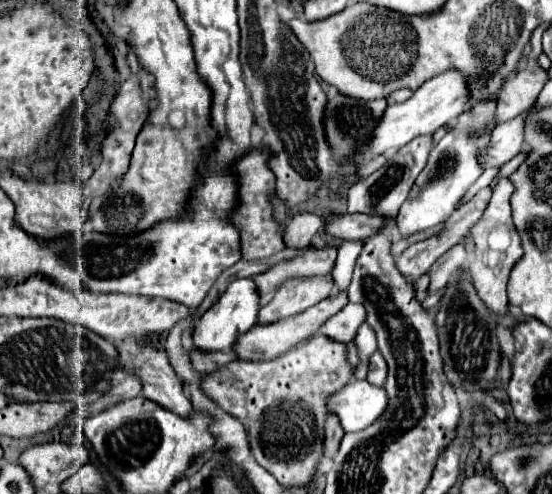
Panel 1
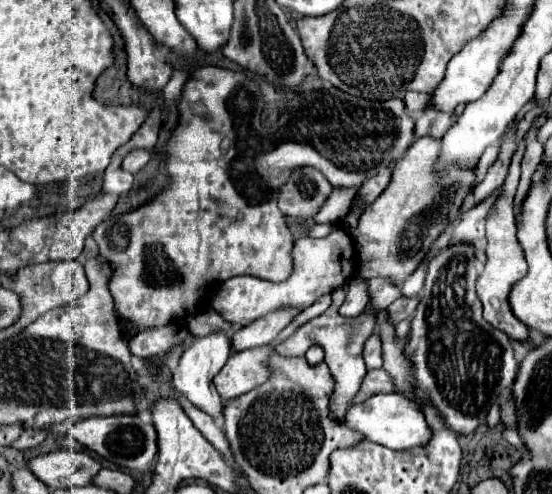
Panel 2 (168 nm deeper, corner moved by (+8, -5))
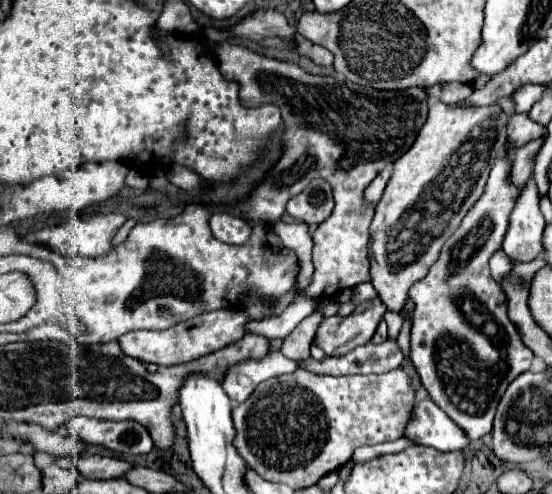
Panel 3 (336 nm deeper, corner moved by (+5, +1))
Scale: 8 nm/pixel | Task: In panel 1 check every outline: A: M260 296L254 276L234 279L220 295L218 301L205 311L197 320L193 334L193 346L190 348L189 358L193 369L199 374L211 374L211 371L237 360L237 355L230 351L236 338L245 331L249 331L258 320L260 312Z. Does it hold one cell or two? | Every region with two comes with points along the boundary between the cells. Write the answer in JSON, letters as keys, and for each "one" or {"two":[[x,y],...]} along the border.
{"A":{"two":[[193,346],[202,350],[228,350]]}}

